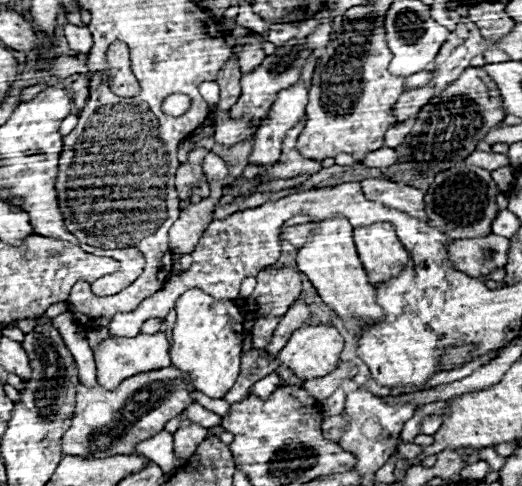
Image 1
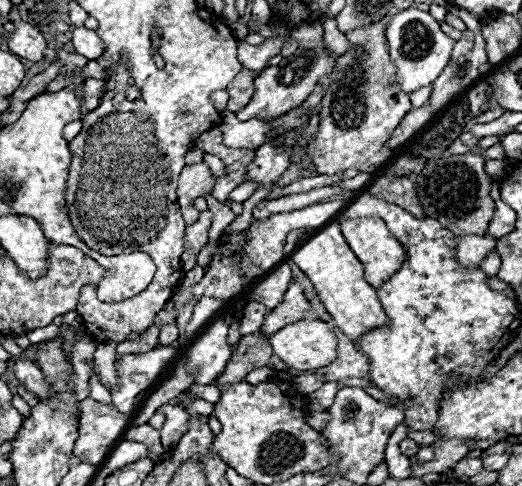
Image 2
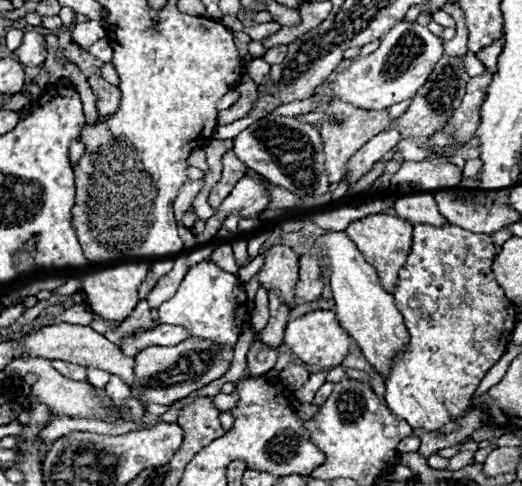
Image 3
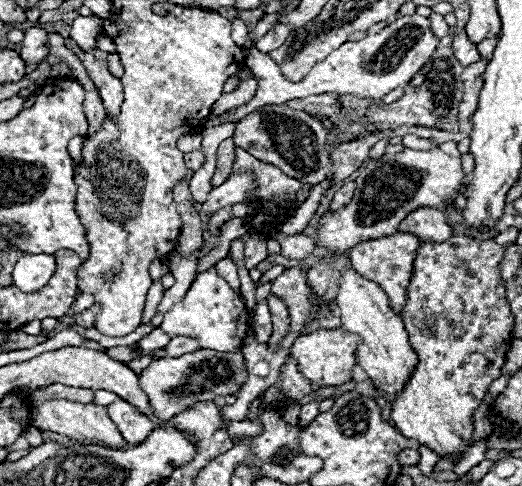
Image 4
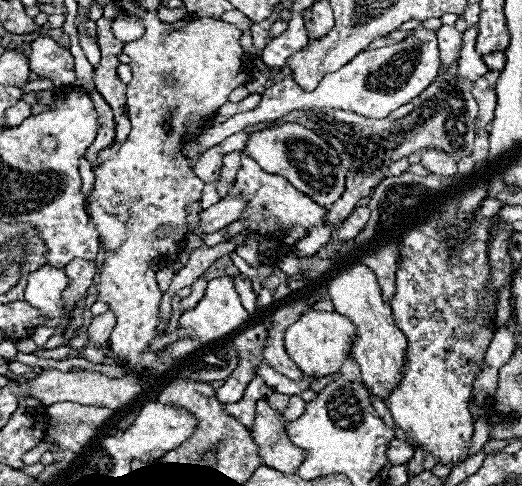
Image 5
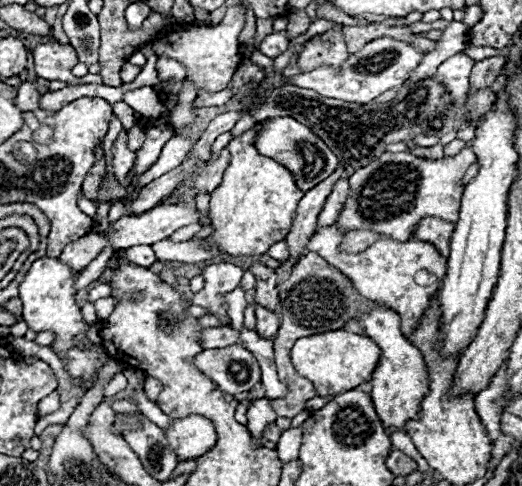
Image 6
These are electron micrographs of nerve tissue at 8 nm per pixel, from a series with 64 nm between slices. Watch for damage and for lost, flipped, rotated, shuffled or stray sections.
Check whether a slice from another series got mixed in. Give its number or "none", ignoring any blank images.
none

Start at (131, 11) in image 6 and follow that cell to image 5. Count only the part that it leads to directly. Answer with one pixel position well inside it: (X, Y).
(127, 28)

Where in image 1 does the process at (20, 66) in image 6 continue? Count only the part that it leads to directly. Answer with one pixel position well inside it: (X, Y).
(0, 69)

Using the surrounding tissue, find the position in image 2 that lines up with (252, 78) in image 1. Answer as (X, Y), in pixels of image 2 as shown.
(261, 87)

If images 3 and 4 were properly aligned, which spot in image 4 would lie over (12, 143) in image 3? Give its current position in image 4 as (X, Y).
(10, 131)

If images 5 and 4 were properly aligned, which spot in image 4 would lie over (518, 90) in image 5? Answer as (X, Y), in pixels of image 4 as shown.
(507, 75)

